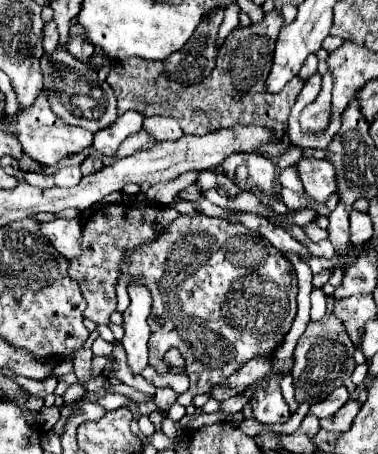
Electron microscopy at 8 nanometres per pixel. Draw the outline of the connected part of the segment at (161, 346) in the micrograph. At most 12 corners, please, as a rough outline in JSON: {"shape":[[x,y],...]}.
{"shape":[[178,217],[130,257],[150,365],[190,393],[284,339],[292,263],[252,229]]}

